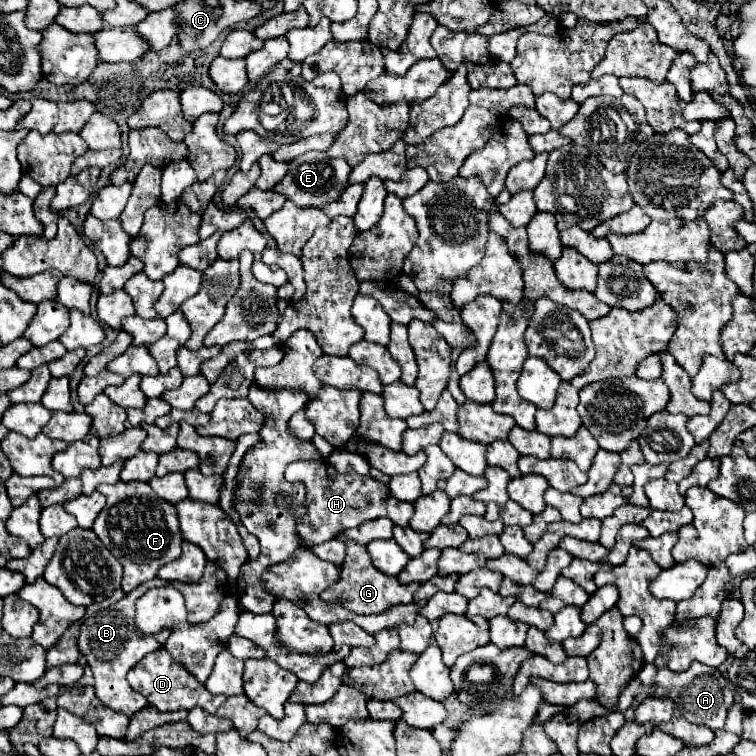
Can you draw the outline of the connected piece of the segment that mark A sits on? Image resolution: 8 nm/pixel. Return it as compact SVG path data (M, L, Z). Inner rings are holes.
M692 664L692 668L688 668L688 672L672 672L668 668L660 668L654 680L654 688L652 694L656 698L668 698L678 706L678 712L692 724L702 724L708 726L712 730L718 730L724 726L726 714L732 708L732 704L736 702L736 694L734 690L728 688L726 678L716 670L716 668L708 668L704 664Z

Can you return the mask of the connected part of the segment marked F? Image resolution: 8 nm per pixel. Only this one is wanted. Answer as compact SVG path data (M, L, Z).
M118 482L114 486L102 484L98 488L106 496L106 506L96 518L92 530L112 556L124 566L122 590L132 592L146 580L156 578L158 570L180 556L182 534L176 508L162 500L146 482Z

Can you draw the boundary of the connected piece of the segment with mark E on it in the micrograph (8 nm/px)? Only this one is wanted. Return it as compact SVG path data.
M306 152L288 162L288 174L274 186L274 192L284 194L300 208L306 208L306 206L322 208L324 204L340 198L340 194L348 186L350 170L352 168L344 160L330 158L326 152Z

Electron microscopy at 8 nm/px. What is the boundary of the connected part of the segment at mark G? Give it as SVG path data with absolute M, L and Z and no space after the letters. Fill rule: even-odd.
M348 540L348 554L346 554L344 564L340 568L340 578L332 586L328 586L320 594L320 598L324 602L330 602L330 604L342 604L350 612L368 616L368 614L382 614L382 612L386 612L388 608L392 608L396 604L410 604L416 590L418 590L416 582L412 582L412 584L400 584L398 578L384 576L382 572L378 572L372 566L368 550L364 546Z

